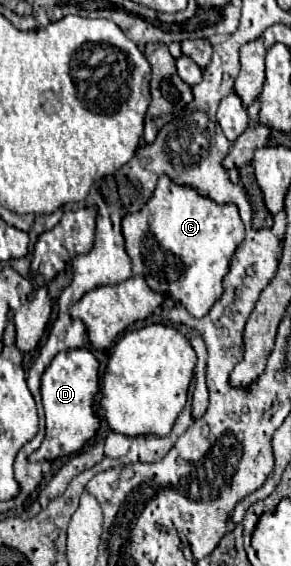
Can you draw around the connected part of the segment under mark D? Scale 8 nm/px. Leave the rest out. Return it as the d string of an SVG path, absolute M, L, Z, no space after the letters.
M67 349L55 355L51 365L41 375L41 397L45 407L45 439L29 461L53 461L79 451L97 431L99 419L93 411L93 397L99 391L99 363L95 355L81 349Z

